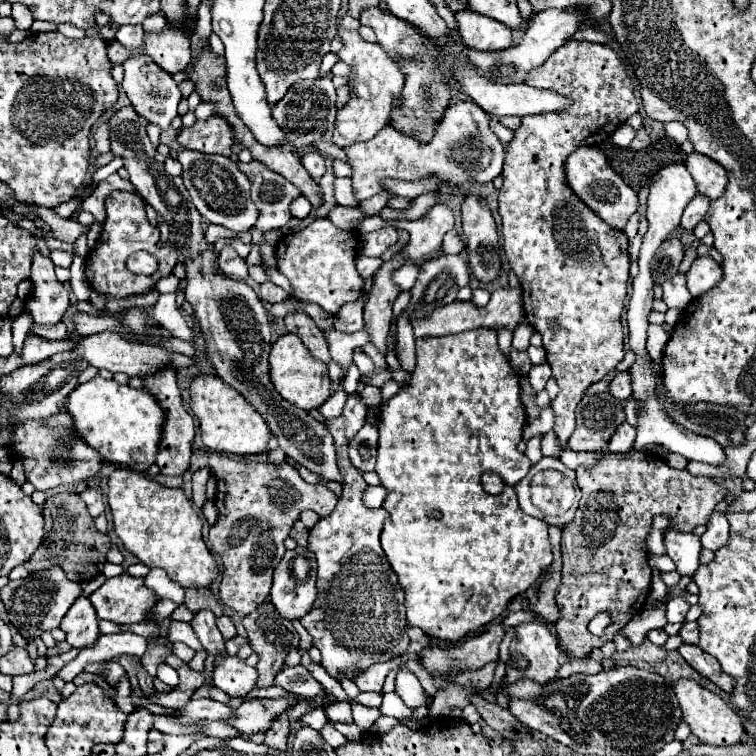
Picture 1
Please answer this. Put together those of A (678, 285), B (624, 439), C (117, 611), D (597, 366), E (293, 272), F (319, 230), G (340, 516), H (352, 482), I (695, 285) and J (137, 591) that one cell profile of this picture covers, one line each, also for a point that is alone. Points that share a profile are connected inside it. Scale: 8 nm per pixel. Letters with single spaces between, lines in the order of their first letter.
A
B
C J
D
E F
G H
I

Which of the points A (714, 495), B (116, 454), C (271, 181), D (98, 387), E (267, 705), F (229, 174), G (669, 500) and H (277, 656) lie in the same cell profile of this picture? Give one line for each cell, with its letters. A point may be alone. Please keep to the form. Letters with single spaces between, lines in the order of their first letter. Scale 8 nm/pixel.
A G
B D
C
E
F
H

